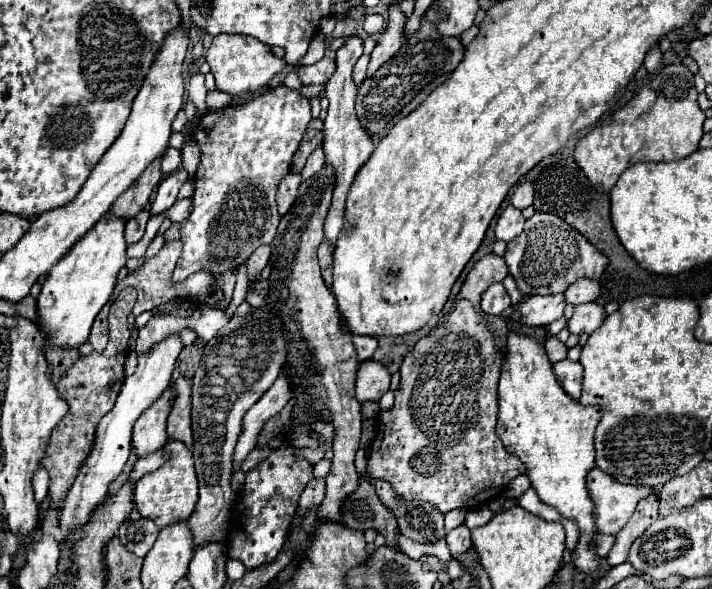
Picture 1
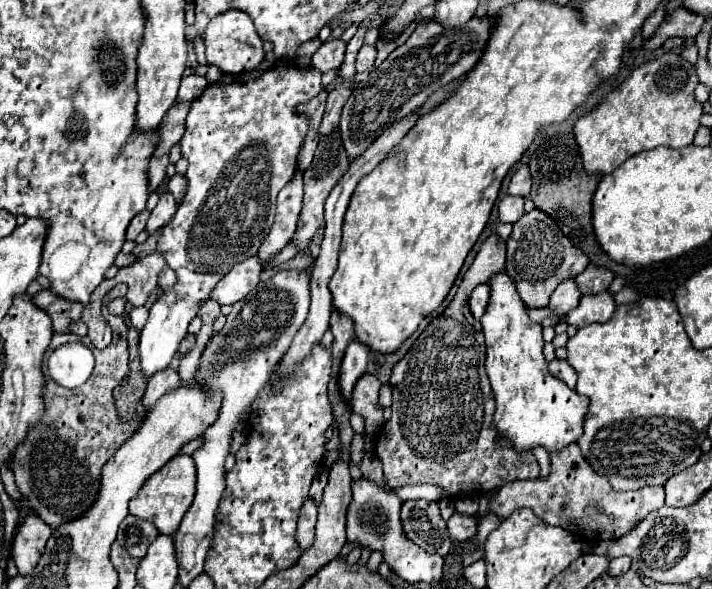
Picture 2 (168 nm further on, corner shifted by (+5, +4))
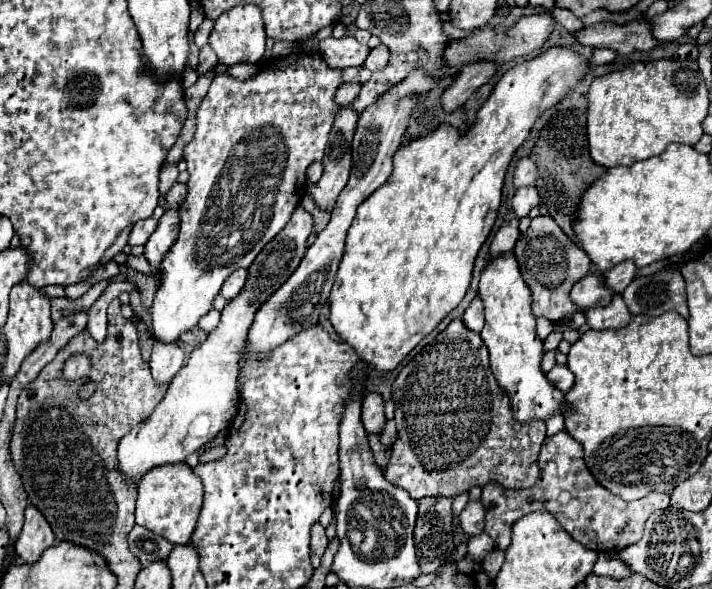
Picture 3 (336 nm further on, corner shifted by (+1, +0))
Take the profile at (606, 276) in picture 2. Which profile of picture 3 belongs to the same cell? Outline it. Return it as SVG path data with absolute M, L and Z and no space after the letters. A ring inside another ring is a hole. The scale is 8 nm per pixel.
M621 262L621 264L613 266L611 270L605 270L601 276L603 276L603 284L609 290L621 294L625 290L625 286L629 286L629 282L635 278L635 272L637 272L637 268L633 266L633 262Z

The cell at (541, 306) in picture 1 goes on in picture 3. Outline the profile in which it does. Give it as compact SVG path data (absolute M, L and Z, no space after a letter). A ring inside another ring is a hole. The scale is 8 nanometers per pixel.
M589 274L581 278L571 290L571 302L581 310L587 310L593 306L607 306L611 296L613 292L609 292L609 288L603 286L601 276L597 274Z

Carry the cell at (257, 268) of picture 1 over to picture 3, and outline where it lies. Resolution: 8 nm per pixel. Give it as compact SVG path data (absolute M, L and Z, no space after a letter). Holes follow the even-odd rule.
M235 270L227 280L225 280L225 286L221 288L221 296L227 300L227 302L231 302L241 290L243 290L243 286L245 286L245 282L247 282L247 270Z

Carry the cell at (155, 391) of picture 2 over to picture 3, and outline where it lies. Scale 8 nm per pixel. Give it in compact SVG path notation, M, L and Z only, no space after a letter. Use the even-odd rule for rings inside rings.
M177 344L175 346L153 346L149 368L151 368L155 382L169 384L175 378L175 374L181 370L183 358L185 354Z

